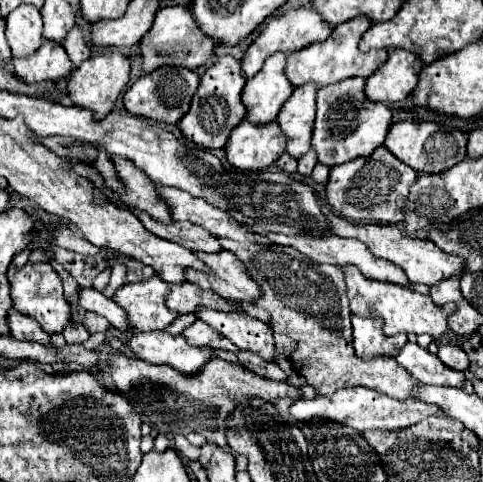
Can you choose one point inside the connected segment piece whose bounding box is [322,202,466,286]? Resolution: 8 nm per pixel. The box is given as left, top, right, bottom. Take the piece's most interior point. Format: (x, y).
(423, 262)

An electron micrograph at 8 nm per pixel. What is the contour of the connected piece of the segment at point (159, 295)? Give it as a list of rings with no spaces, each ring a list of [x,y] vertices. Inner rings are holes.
[[[152,276],[144,282],[120,286],[112,300],[130,314],[130,322],[136,332],[152,332],[164,330],[178,318],[178,312],[166,306],[168,294],[168,282],[162,282],[162,278]]]

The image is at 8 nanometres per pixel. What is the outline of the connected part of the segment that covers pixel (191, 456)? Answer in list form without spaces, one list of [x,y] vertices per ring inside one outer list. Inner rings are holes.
[[[174,436],[174,448],[188,460],[198,460],[200,458],[200,448],[192,446],[184,436]]]

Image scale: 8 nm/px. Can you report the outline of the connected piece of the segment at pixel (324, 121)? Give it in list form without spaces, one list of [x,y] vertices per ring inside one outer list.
[[[350,78],[350,82],[338,82],[338,86],[324,86],[318,90],[318,112],[312,130],[312,150],[318,162],[326,166],[338,166],[360,156],[370,156],[384,144],[388,128],[392,124],[392,110],[384,102],[370,102],[364,96],[366,78]]]

